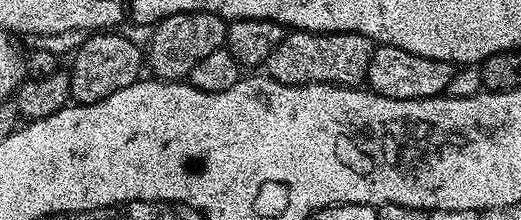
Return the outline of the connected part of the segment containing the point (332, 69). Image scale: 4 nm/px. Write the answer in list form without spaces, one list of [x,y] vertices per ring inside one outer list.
[[[292,29],[285,34],[278,49],[270,53],[266,74],[268,78],[286,85],[333,83],[335,87],[360,87],[367,80],[373,50],[372,40],[358,33],[318,33]]]

